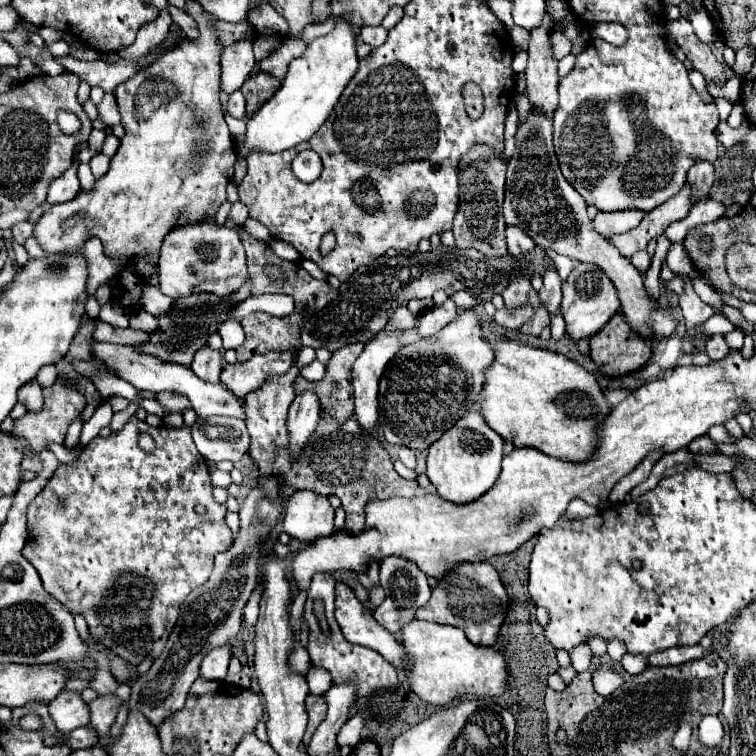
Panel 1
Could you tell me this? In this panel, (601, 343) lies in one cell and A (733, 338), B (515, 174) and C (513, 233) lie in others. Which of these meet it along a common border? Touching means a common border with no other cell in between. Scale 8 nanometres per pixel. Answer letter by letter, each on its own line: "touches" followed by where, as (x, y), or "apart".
A: apart
B: touches (633, 331)
C: apart

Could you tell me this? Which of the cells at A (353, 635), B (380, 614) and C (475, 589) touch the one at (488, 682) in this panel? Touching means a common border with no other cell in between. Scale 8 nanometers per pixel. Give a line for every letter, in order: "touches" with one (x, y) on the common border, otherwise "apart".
A: touches (403, 652)
B: touches (402, 624)
C: touches (454, 626)

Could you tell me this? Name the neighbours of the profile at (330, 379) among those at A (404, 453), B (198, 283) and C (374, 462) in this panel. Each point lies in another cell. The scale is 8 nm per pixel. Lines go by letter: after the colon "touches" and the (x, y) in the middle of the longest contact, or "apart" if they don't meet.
A: apart
B: apart
C: touches (334, 417)

